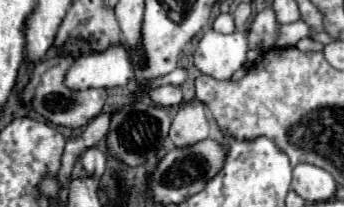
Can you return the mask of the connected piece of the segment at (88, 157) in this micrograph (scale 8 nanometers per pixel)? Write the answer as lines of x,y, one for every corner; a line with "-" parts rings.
87,149
83,155
81,155
81,163
83,163
83,169
89,173
89,175
95,175
95,177
101,177
105,173
105,155
99,151
99,149

